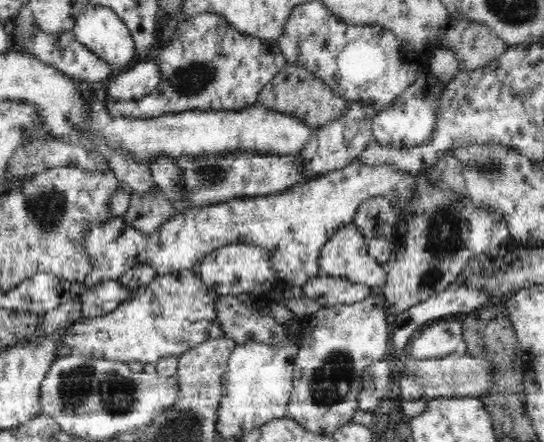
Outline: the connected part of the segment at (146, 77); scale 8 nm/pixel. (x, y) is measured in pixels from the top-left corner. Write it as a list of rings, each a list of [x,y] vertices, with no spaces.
[[[137,60],[133,67],[110,78],[106,92],[119,102],[138,101],[152,94],[160,81],[160,67],[156,61]]]

